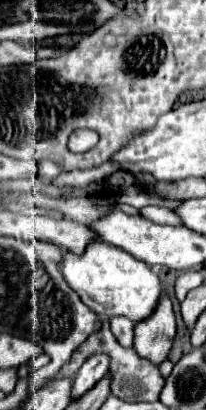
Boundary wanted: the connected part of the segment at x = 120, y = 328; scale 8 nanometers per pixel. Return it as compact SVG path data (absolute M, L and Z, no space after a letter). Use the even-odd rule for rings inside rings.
M112 318L110 320L110 326L112 326L112 334L116 336L118 344L124 346L124 348L130 348L132 346L132 338L134 338L134 326L128 318Z

